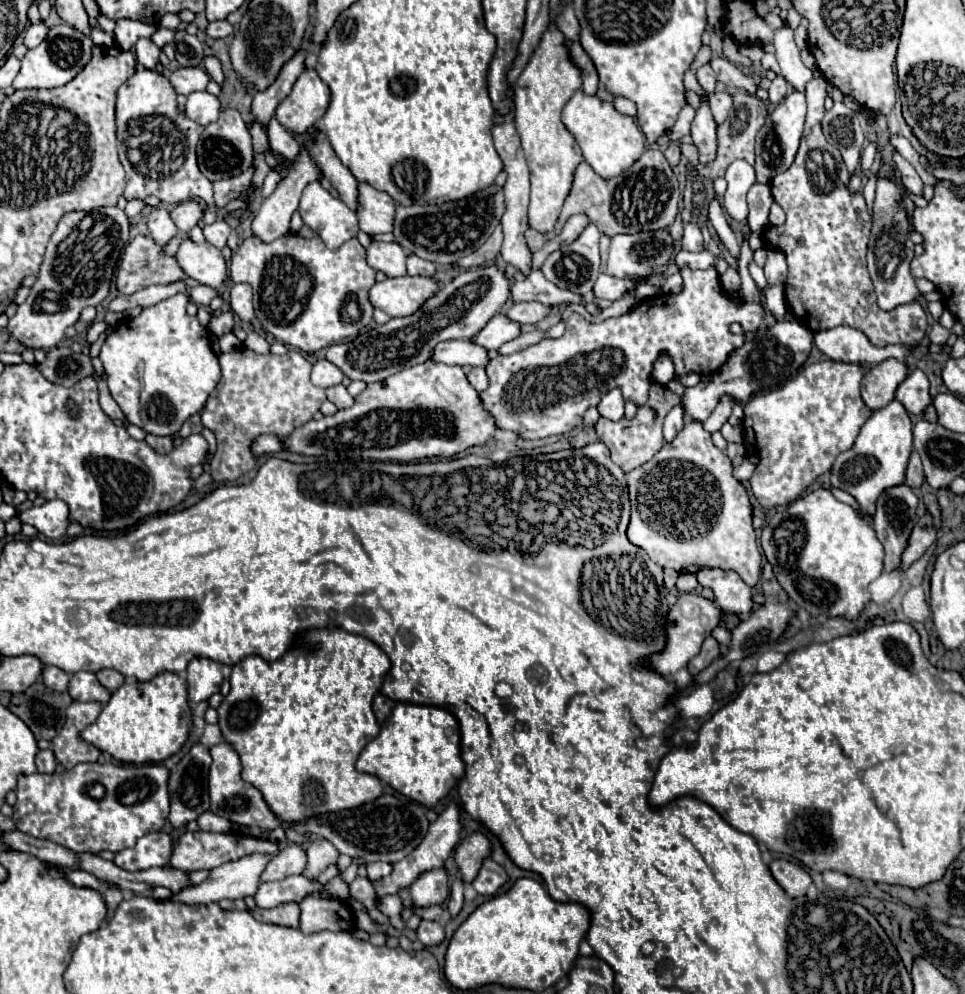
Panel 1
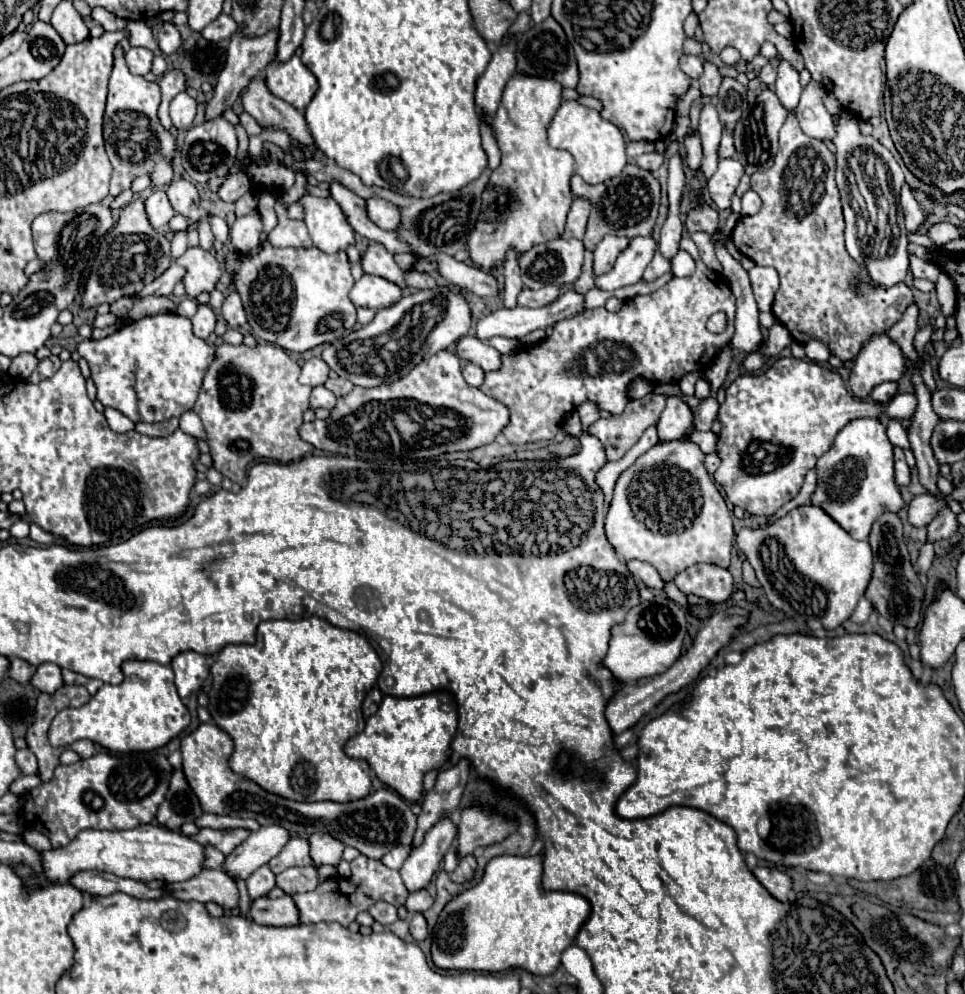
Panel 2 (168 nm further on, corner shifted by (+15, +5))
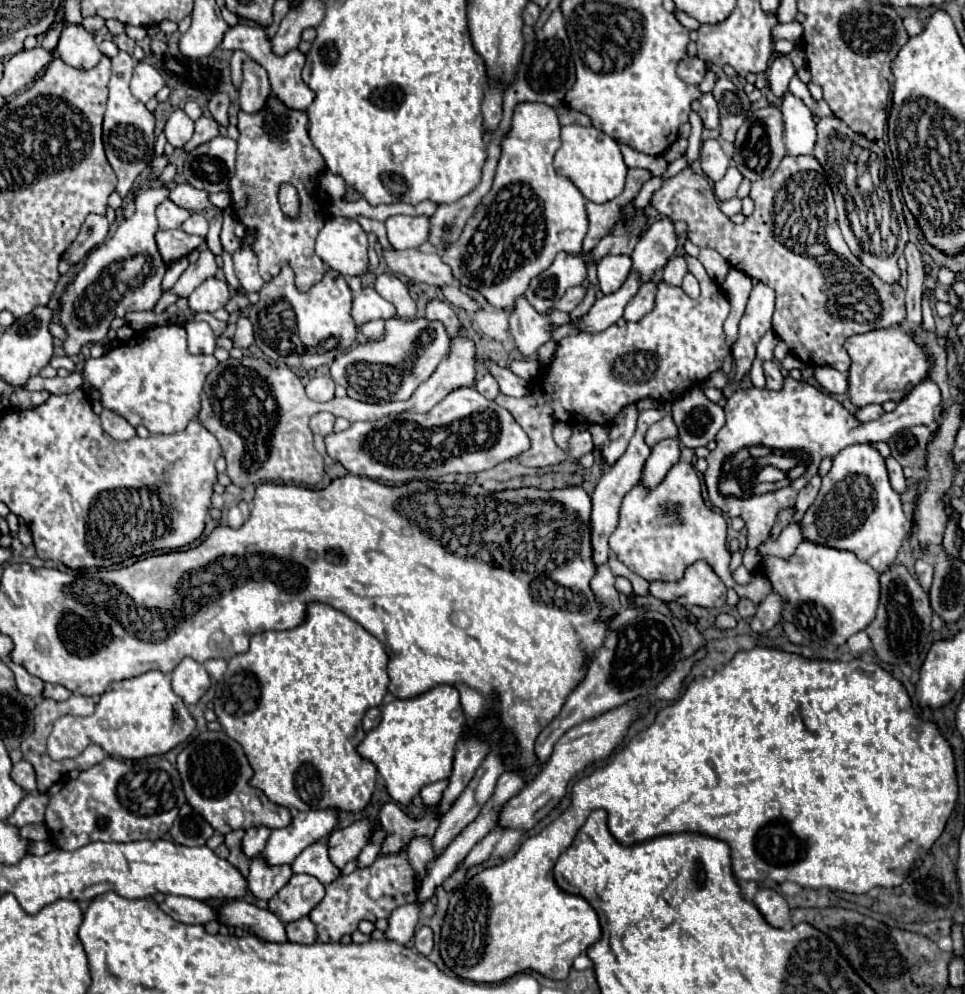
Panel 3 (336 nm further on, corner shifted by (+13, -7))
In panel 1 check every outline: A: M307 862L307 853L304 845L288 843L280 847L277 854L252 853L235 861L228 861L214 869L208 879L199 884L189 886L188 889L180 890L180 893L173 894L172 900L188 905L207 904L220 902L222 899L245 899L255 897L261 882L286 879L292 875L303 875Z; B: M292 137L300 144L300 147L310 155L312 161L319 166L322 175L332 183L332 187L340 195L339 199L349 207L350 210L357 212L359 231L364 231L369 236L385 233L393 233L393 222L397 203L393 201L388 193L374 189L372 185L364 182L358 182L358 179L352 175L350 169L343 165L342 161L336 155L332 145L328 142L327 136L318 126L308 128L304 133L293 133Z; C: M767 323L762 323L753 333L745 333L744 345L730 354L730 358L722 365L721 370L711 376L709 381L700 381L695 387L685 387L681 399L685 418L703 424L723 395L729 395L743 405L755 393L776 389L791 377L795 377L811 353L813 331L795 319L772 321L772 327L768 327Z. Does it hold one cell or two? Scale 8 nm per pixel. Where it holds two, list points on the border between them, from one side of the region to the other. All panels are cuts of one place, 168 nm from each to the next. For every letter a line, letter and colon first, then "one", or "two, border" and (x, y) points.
A: two, border (275, 854), (260, 874), (261, 881)
B: two, border (359, 182), (357, 188), (357, 201), (359, 203), (357, 212)
C: one

